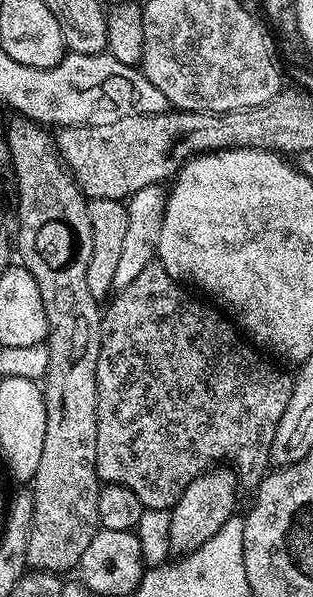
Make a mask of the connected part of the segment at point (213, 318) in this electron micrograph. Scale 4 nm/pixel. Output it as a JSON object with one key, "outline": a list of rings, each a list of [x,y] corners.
{"outline":[[[154,261],[147,265],[147,269],[143,269],[143,273],[139,273],[139,277],[135,277],[135,281],[131,281],[131,285],[127,285],[127,289],[117,291],[112,296],[108,304],[110,307],[104,308],[101,320],[101,348],[97,362],[97,477],[102,484],[118,483],[131,489],[131,493],[135,493],[135,497],[139,497],[142,505],[150,511],[169,511],[179,497],[183,497],[183,489],[187,489],[195,477],[214,465],[228,464],[236,471],[242,488],[256,489],[270,470],[271,441],[275,441],[275,429],[279,429],[279,420],[283,418],[287,401],[291,401],[293,392],[292,374],[280,371],[276,362],[270,361],[256,346],[246,342],[238,328],[216,306],[200,298],[192,299],[188,293],[182,284],[169,276],[160,261]]]}

